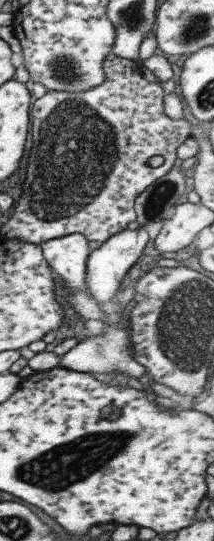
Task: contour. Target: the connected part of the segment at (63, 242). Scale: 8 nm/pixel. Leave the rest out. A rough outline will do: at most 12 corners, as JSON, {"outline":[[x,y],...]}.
{"outline":[[69,234],[39,244],[61,280],[67,306],[103,320],[85,285],[89,249],[85,236]]}

